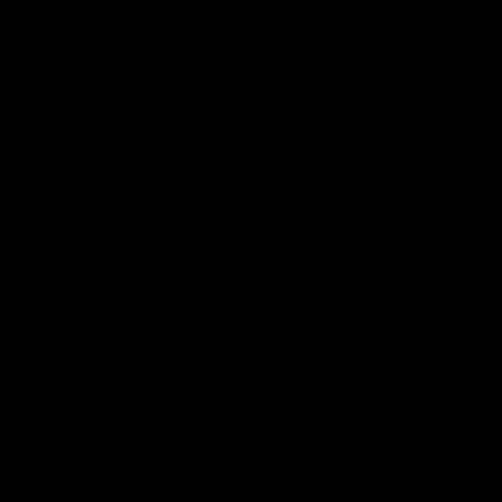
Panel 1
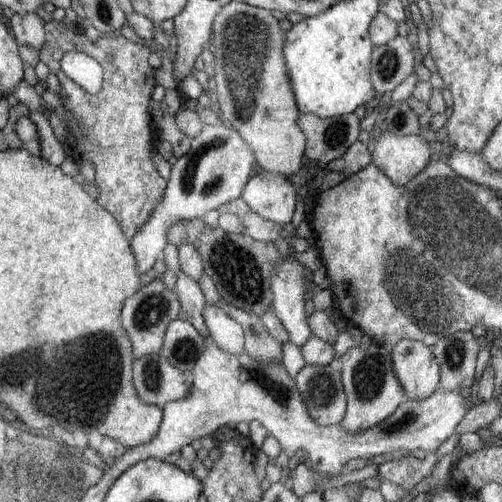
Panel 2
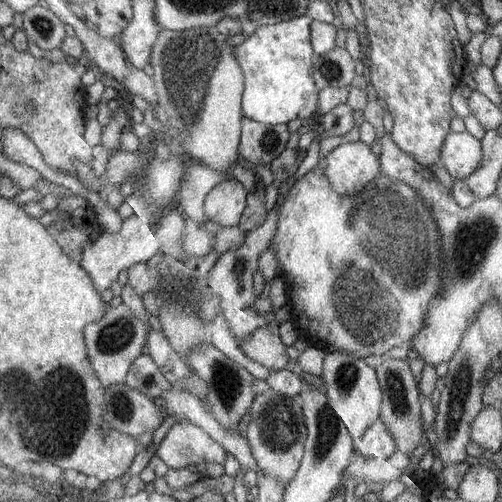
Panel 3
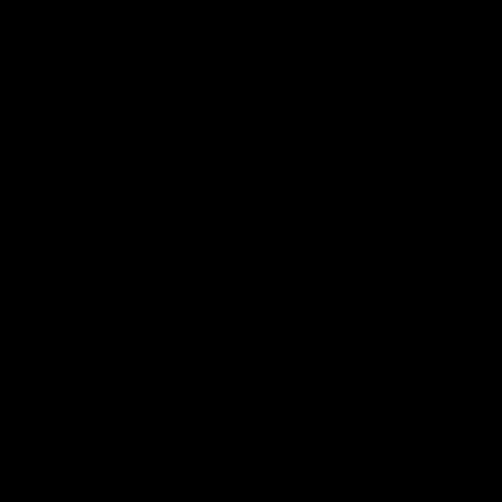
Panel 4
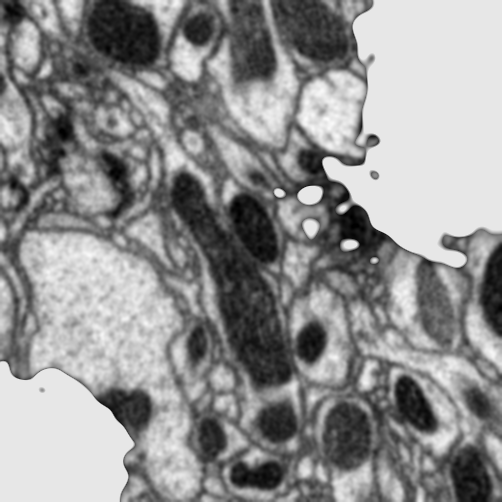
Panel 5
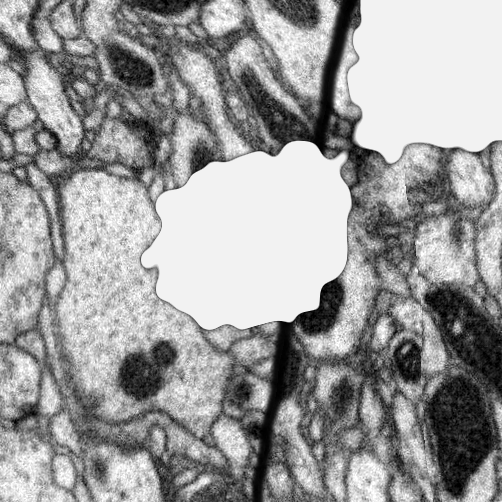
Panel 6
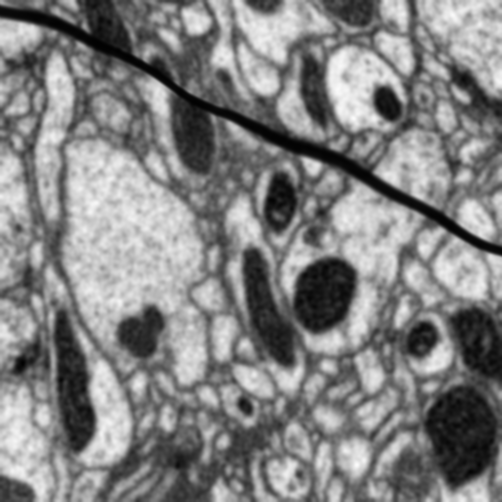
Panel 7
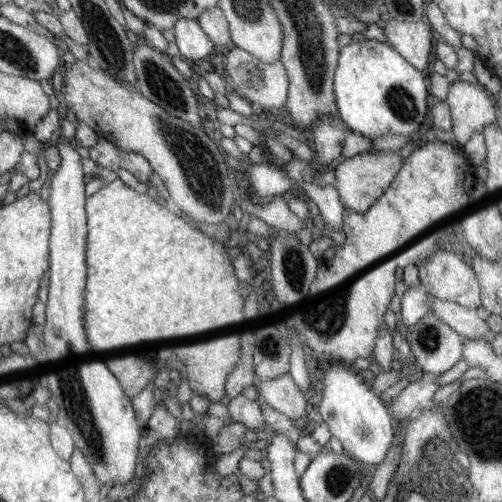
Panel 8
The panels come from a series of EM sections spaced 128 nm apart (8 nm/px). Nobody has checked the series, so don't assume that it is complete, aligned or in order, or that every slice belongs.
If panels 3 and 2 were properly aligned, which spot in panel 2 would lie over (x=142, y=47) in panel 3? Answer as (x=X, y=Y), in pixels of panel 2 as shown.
(x=202, y=24)

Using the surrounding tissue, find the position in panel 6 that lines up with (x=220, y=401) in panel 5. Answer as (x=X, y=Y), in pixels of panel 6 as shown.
(x=246, y=361)

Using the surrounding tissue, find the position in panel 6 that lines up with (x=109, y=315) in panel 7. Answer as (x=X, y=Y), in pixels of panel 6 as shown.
(x=123, y=354)

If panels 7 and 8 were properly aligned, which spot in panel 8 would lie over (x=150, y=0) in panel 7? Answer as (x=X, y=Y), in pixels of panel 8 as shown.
(x=151, y=26)

